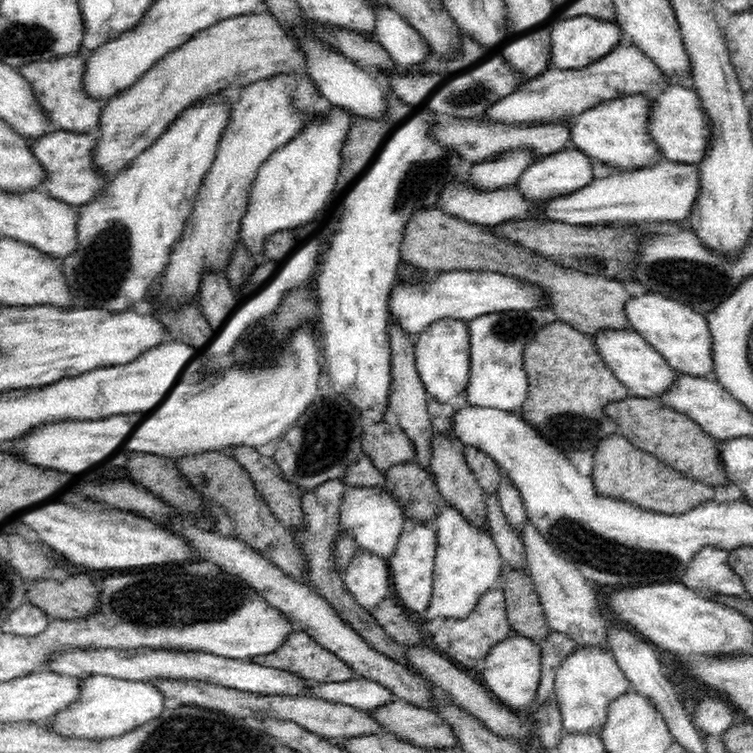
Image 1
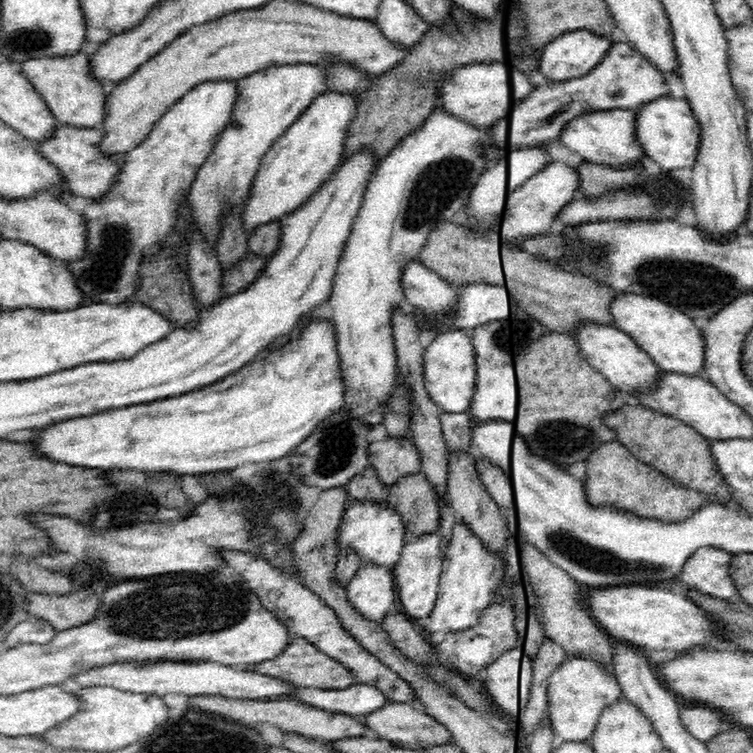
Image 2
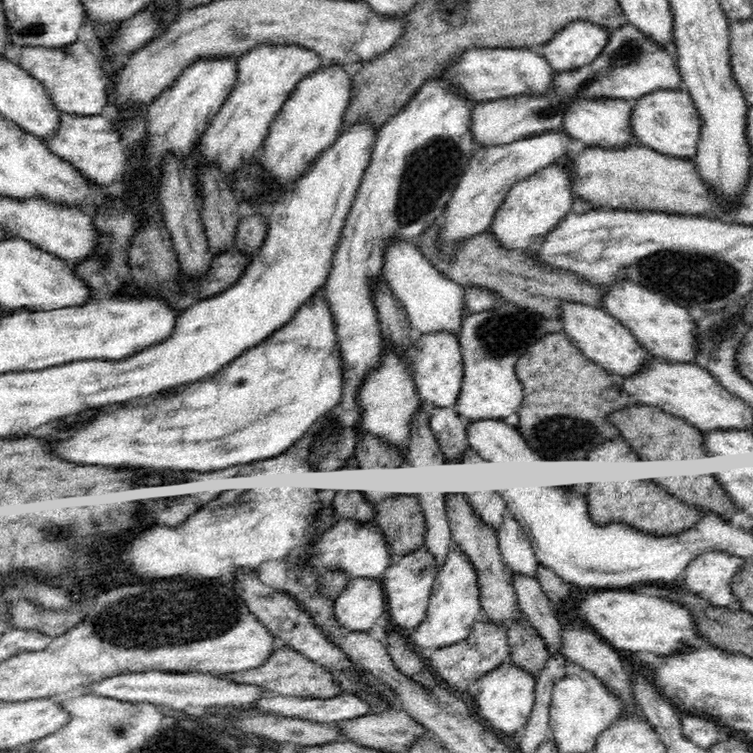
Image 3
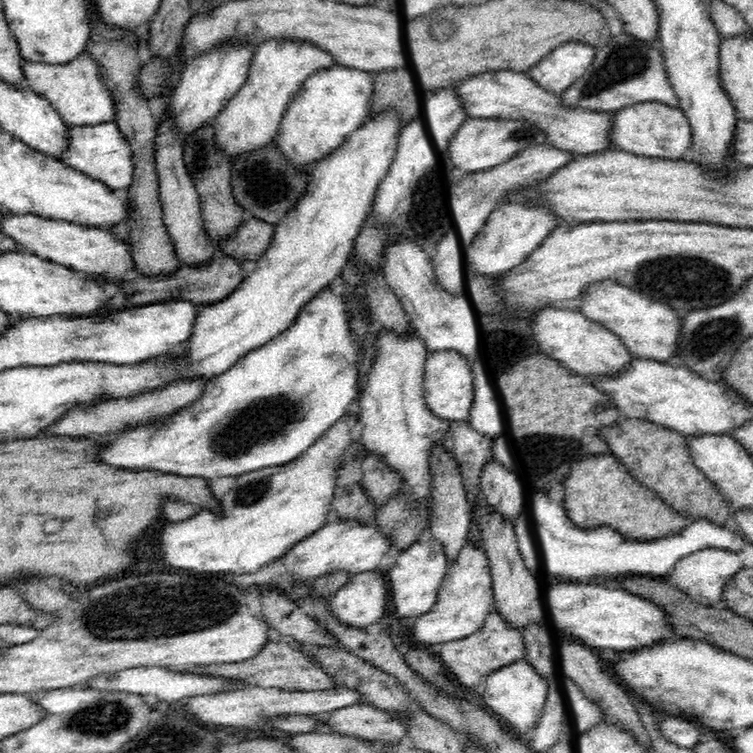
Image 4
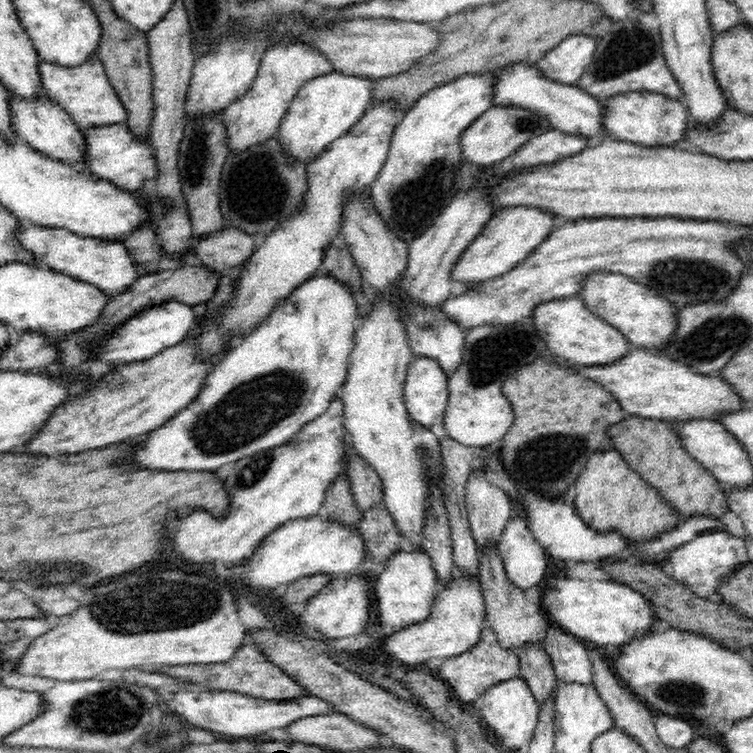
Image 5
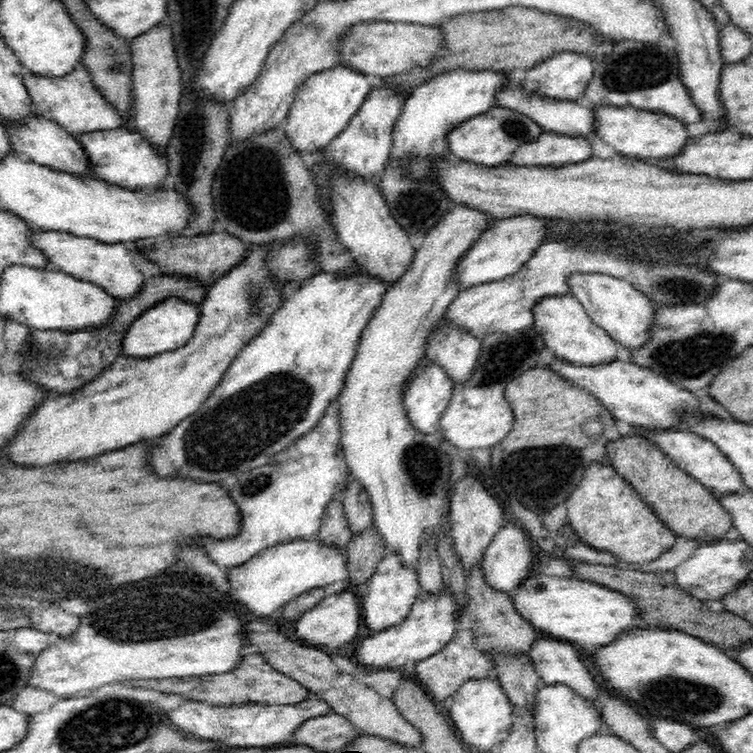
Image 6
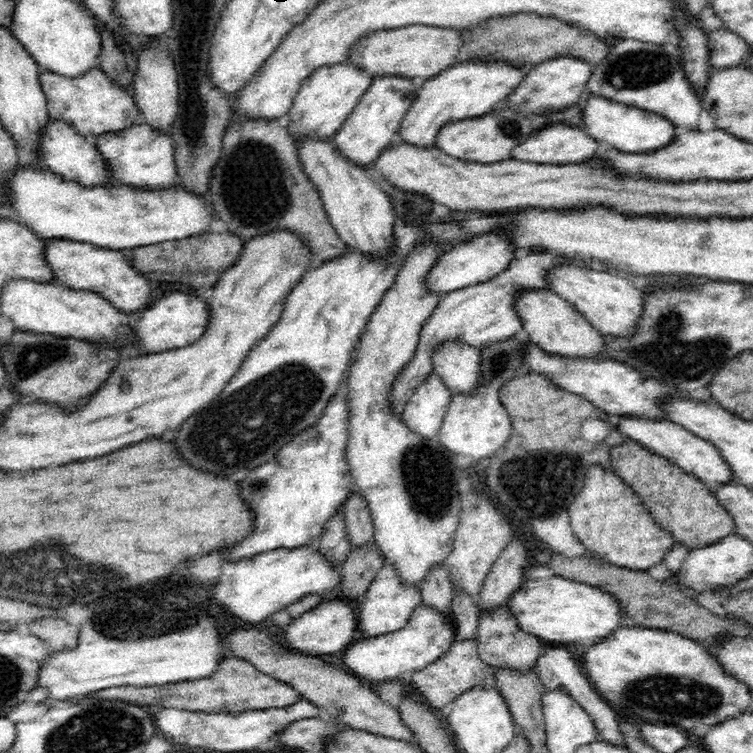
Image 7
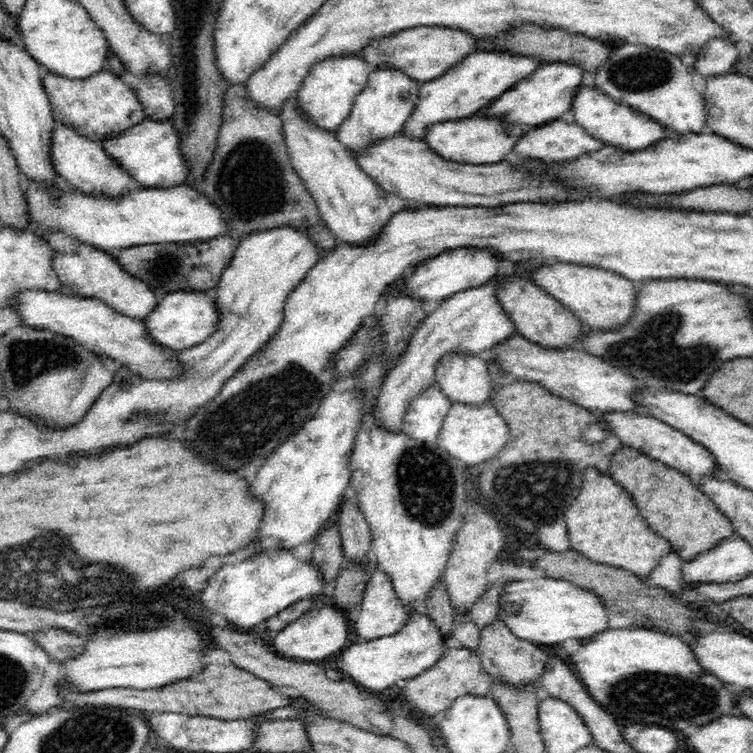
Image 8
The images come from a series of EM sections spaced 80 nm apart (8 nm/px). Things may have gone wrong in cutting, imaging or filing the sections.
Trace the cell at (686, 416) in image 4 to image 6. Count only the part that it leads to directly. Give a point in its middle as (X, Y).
(635, 394)

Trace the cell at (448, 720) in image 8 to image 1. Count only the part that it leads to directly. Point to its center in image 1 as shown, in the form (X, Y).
(512, 671)

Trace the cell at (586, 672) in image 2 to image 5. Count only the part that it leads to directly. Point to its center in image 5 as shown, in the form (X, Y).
(580, 715)

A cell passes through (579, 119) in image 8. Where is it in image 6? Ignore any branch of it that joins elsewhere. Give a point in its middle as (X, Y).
(644, 135)

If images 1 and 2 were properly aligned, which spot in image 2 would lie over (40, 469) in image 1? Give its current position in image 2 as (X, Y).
(33, 458)

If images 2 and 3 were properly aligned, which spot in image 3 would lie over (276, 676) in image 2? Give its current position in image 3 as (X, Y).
(271, 681)

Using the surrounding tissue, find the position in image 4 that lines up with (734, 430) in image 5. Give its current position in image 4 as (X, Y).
(733, 442)

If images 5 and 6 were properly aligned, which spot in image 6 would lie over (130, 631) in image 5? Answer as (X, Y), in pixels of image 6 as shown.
(133, 640)

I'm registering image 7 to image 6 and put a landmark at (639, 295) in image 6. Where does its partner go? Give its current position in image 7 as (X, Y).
(639, 293)

